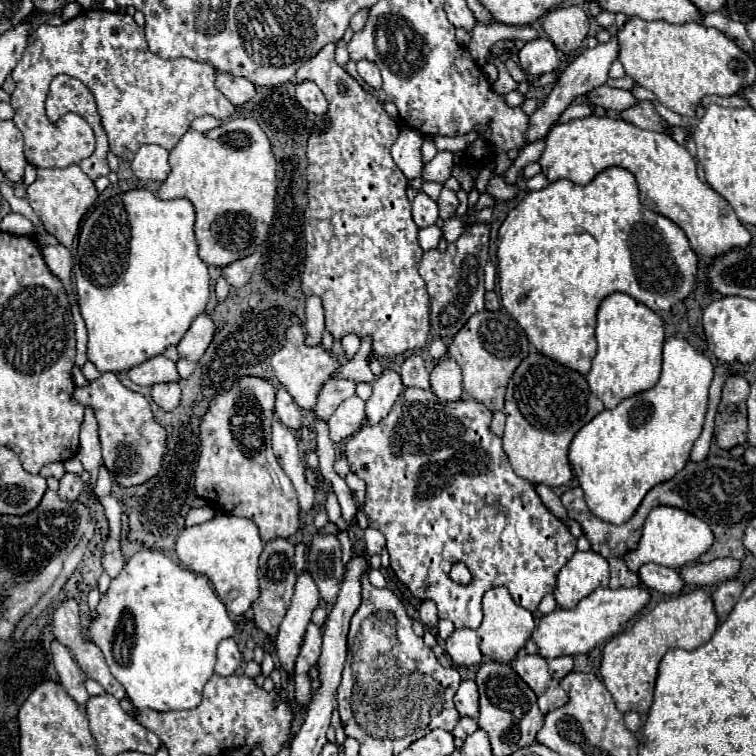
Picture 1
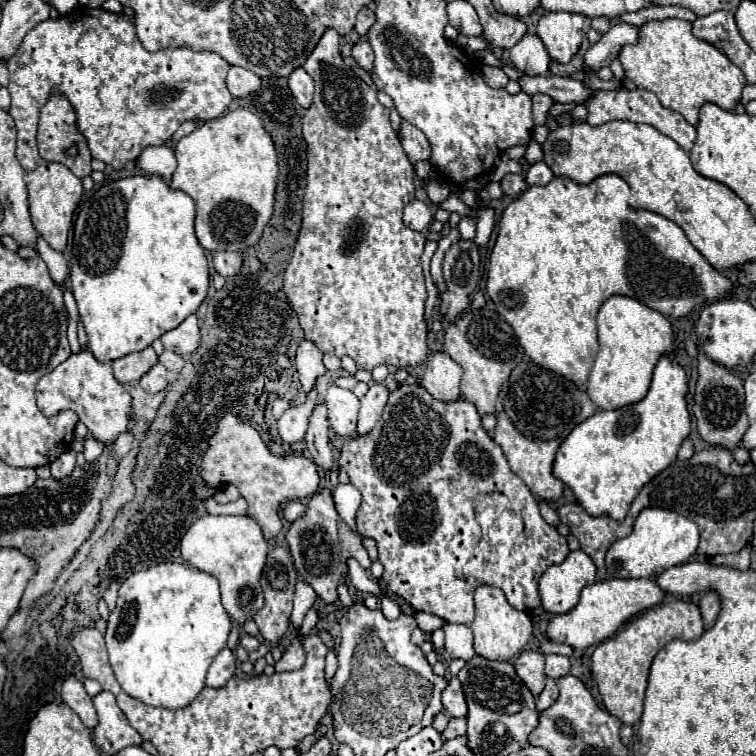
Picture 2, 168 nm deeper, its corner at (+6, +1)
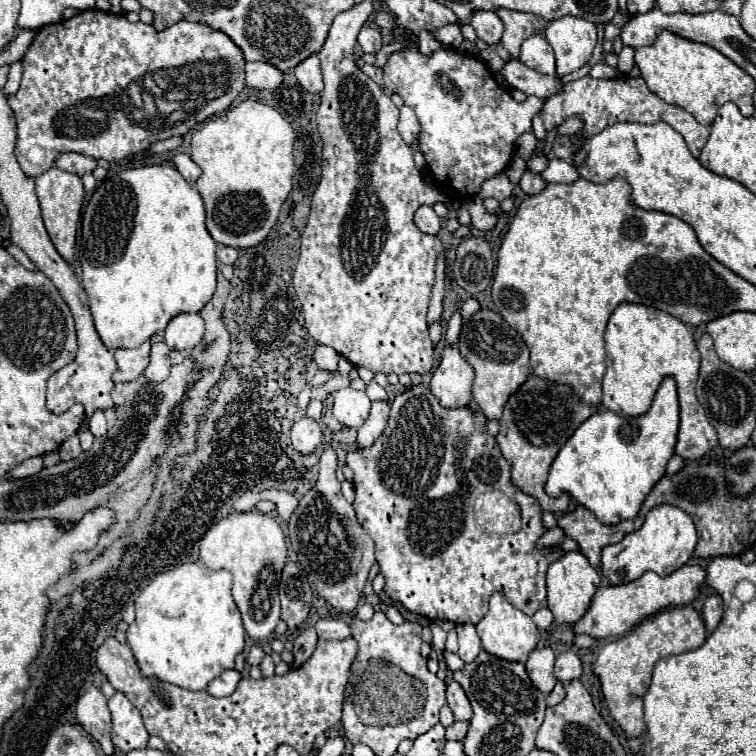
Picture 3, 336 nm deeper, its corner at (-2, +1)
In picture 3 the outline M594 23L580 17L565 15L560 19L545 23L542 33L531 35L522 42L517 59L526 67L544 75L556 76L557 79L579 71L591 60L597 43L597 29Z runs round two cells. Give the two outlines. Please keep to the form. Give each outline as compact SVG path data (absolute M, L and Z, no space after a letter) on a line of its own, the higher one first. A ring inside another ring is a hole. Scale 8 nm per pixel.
M572 15L545 23L542 33L553 49L557 79L579 71L591 60L596 28L591 21Z
M543 33L531 35L522 42L518 58L526 67L544 75L556 75L555 56L552 46Z

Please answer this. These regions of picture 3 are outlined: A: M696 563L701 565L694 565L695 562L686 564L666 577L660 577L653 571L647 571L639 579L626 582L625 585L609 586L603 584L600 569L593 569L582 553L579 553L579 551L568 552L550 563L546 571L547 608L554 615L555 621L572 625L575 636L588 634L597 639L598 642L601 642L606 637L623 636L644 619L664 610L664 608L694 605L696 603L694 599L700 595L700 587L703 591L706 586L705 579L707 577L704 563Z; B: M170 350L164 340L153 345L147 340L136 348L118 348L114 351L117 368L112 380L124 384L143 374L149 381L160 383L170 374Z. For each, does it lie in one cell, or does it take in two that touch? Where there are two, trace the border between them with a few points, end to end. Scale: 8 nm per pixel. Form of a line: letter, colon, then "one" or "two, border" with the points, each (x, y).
A: two, border (602, 583), (593, 594), (587, 610), (572, 625)
B: two, border (151, 345), (149, 360), (143, 369), (143, 373)

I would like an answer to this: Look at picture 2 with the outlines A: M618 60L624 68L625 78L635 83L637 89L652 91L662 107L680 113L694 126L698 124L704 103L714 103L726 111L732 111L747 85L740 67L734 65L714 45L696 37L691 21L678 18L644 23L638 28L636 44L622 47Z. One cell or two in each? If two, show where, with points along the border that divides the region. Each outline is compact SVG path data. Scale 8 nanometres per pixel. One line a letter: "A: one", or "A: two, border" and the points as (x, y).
A: one

